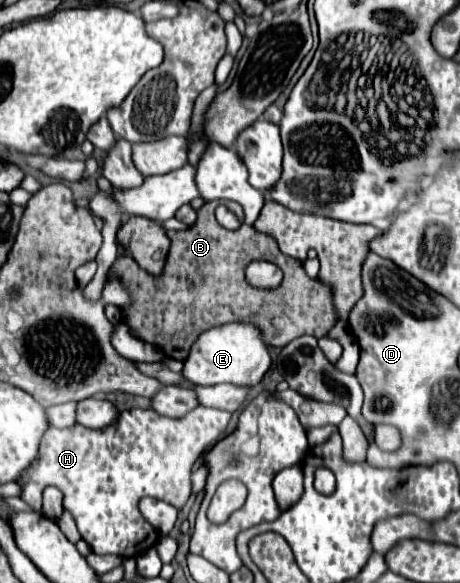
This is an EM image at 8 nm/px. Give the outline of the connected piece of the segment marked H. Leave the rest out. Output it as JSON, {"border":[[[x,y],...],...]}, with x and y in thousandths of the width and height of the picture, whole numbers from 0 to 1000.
{"border":[[[459,698],[420,702],[407,715],[393,719],[346,712],[333,702],[280,702],[259,712],[259,729],[250,729],[250,736],[202,739],[180,729],[141,736],[111,732],[93,746],[76,798],[67,798],[67,804],[59,804],[59,811],[50,811],[50,818],[41,822],[41,832],[50,839],[46,856],[59,859],[78,878],[91,880],[93,840],[102,832],[120,832],[137,842],[137,870],[159,880],[167,907],[176,921],[198,935],[202,949],[298,955],[311,938],[337,935],[346,925],[346,911],[307,883],[302,859],[311,852],[333,852],[393,873],[415,849],[415,804],[424,791],[437,784],[450,763],[463,763],[485,750],[498,719],[502,708]]]}

